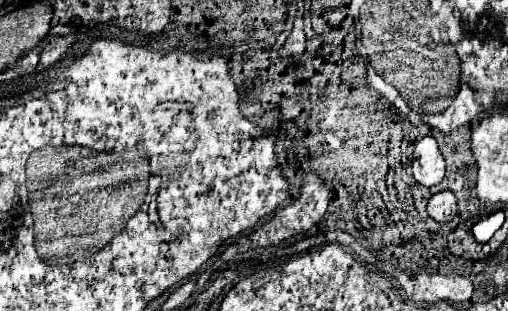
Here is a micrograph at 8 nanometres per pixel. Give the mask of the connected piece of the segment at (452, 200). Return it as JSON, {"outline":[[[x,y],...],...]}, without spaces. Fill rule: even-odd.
{"outline":[[[440,191],[434,193],[428,201],[428,215],[440,223],[452,221],[456,215],[456,197],[452,191]]]}

